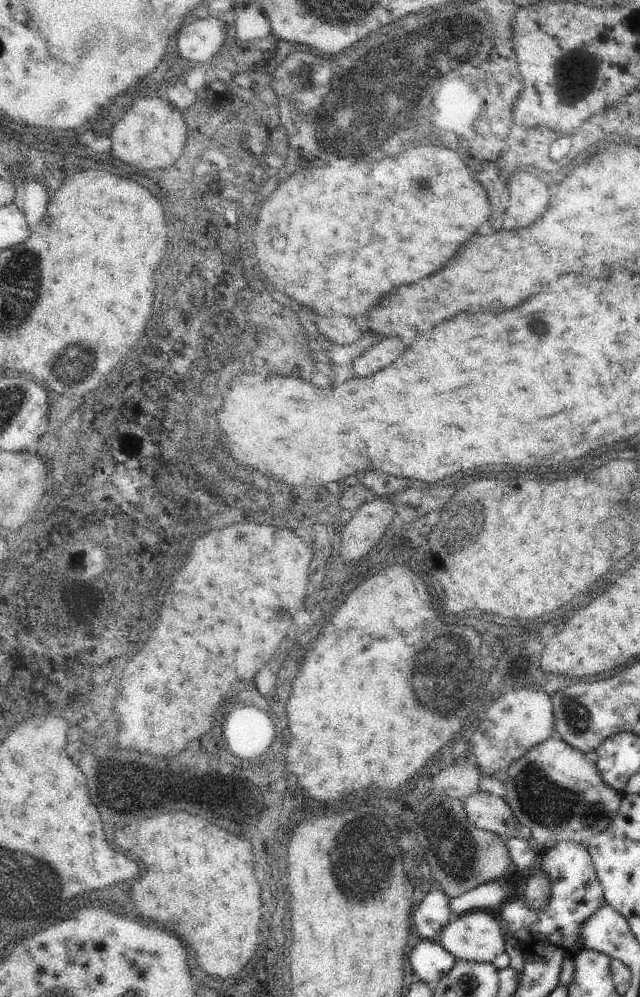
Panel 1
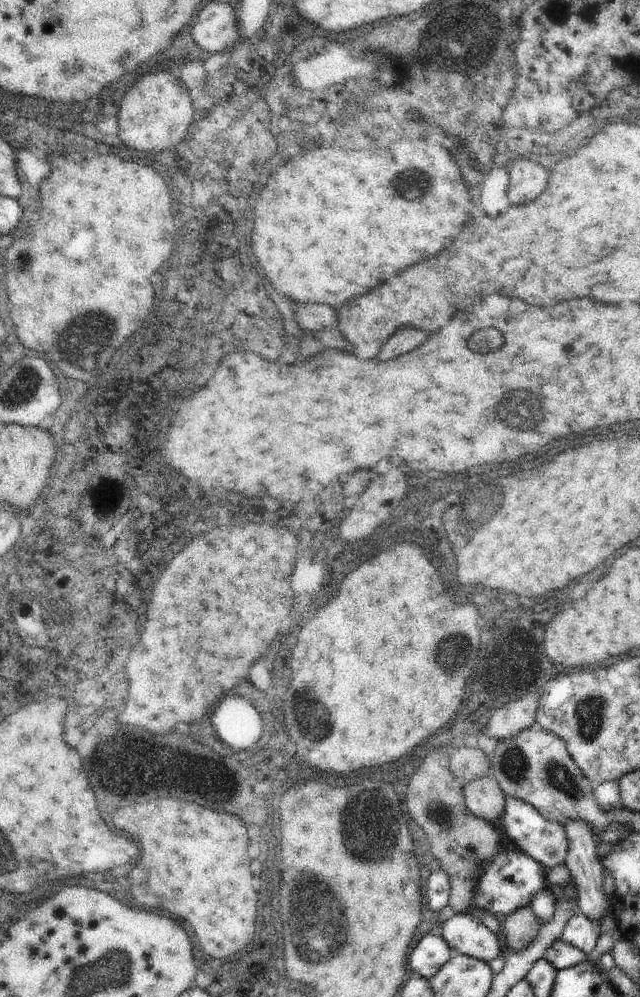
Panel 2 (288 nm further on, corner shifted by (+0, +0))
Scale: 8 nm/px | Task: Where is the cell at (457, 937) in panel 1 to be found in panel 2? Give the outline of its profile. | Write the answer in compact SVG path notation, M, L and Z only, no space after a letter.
M469 912L445 916L441 930L441 938L447 942L453 954L471 956L487 964L503 954L501 938L497 938L479 918L471 916Z

